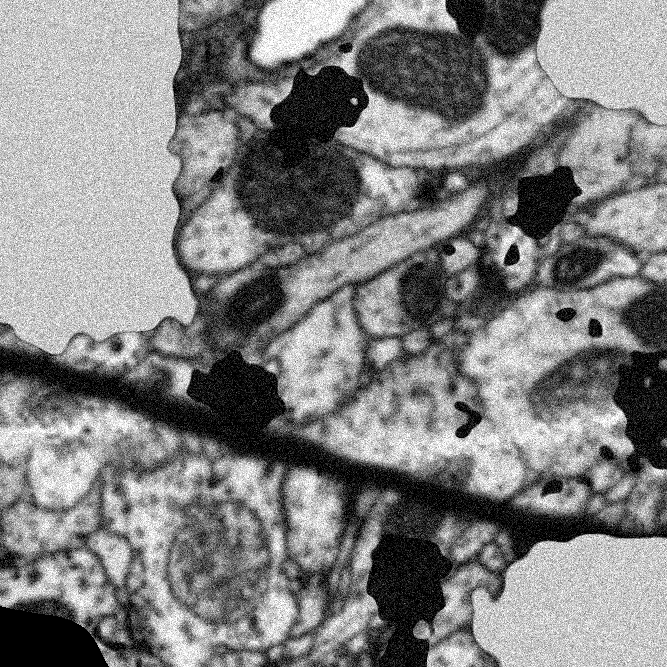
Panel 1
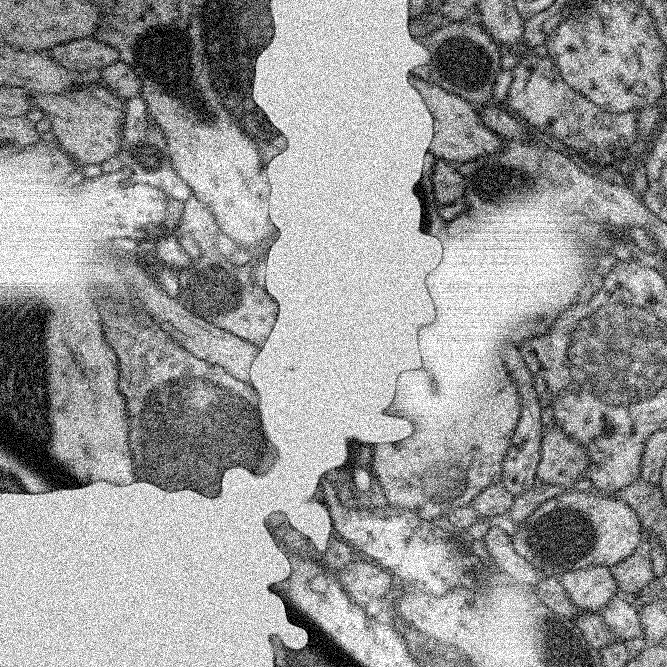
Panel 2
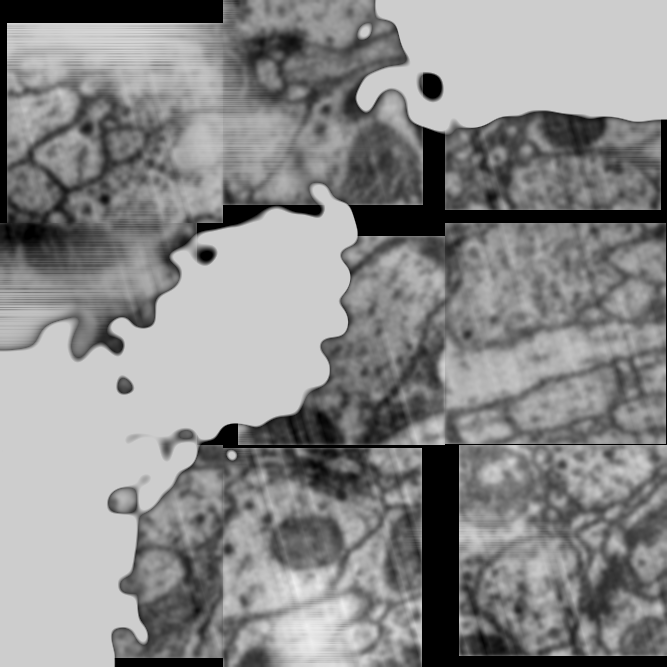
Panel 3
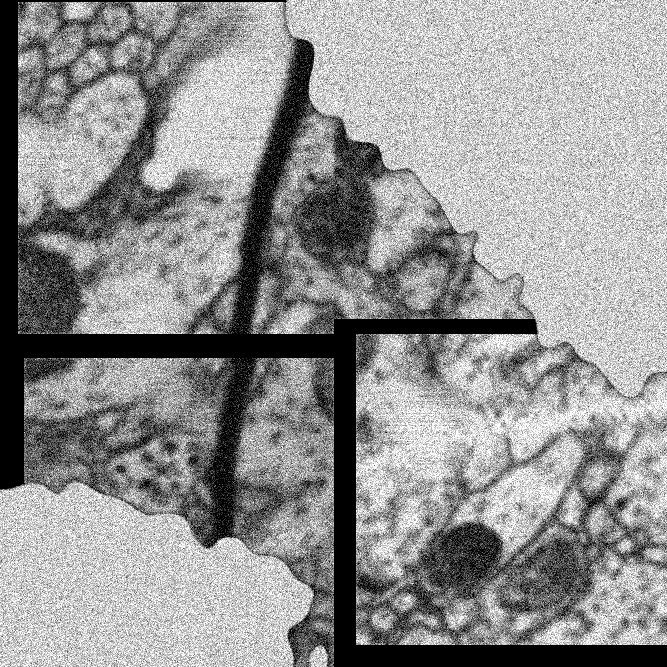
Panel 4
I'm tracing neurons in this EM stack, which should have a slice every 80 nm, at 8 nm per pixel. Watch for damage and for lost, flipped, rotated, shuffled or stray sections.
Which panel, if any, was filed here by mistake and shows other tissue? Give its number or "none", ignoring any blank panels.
none

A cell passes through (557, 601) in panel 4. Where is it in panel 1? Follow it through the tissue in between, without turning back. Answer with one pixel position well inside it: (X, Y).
(464, 600)

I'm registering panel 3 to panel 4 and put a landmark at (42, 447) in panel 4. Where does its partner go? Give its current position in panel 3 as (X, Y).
(179, 615)

